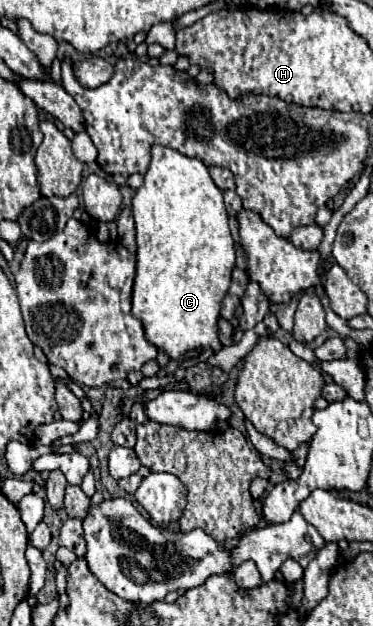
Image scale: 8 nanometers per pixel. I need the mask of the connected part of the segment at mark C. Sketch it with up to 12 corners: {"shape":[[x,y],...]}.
{"shape":[[153,145],[131,313],[171,359],[219,351],[235,267],[203,161]]}

